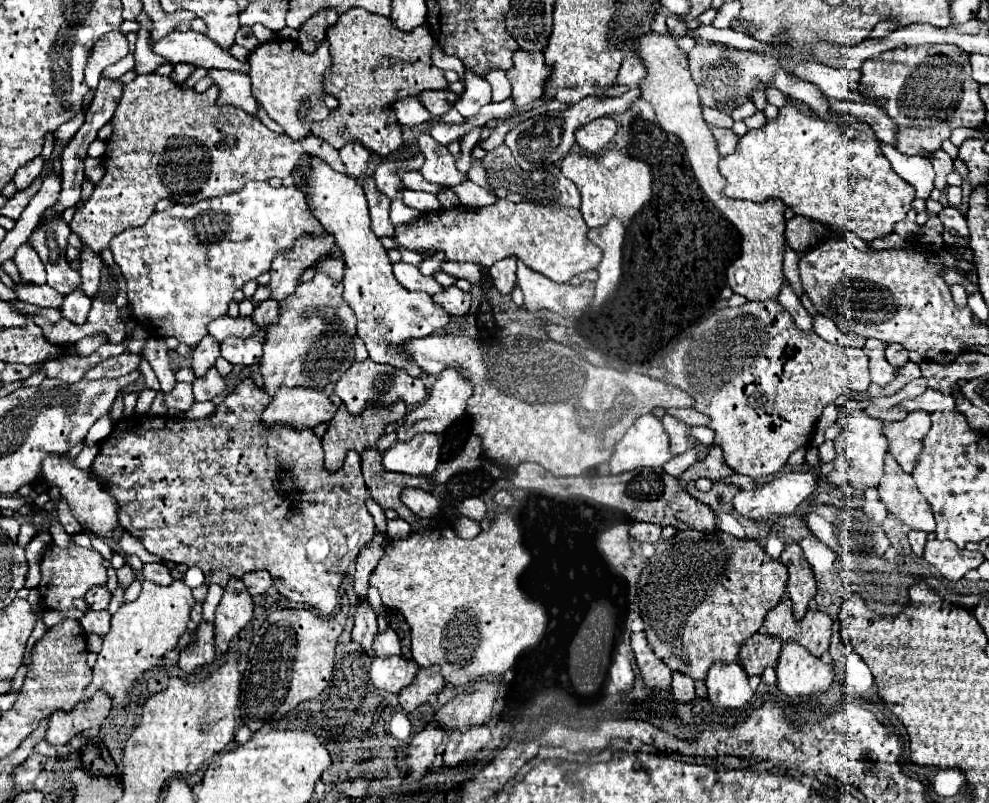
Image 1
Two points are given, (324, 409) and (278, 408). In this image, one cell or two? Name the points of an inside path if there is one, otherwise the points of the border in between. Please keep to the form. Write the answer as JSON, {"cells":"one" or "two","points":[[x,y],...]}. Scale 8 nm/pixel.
{"cells":"one","points":[[301,411]]}

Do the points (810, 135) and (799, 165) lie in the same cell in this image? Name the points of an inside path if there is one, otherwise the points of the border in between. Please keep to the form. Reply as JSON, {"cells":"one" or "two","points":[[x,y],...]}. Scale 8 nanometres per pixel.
{"cells":"one","points":[[803,155]]}

